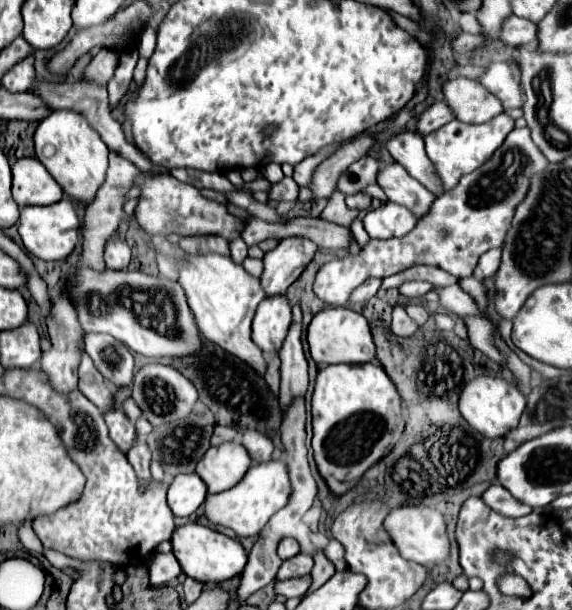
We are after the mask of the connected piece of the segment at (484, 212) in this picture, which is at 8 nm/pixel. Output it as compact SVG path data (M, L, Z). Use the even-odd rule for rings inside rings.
M527 127L513 129L505 143L495 151L491 159L477 171L465 175L457 187L447 191L447 195L437 197L431 211L403 237L393 237L385 241L371 241L361 249L359 255L347 255L343 259L333 259L325 263L315 279L313 291L327 305L345 305L355 287L359 287L369 277L389 277L413 265L433 265L459 279L471 277L477 267L479 257L503 245L507 227L515 215L515 207L527 195L527 183L535 171L543 171L549 159L535 147ZM443 229L447 235L443 237Z

